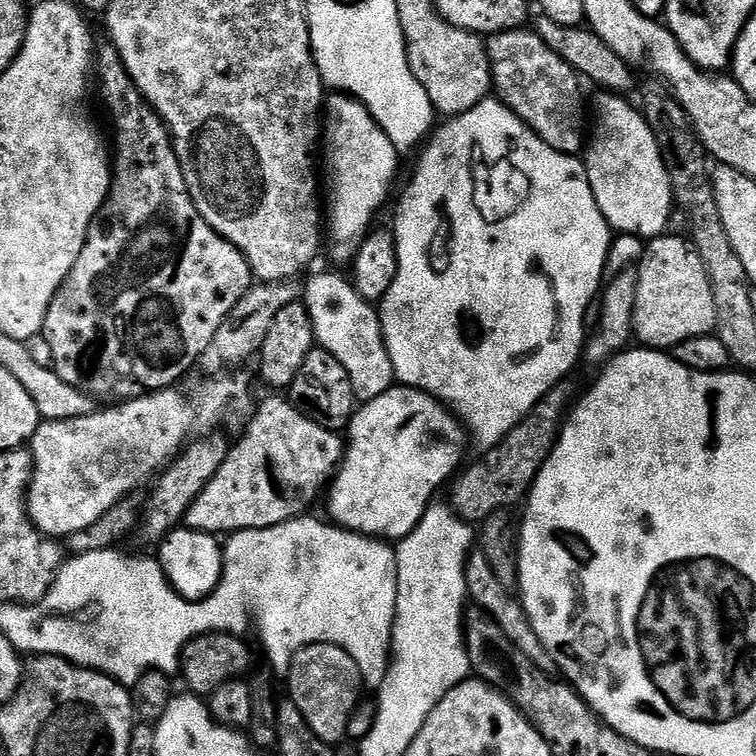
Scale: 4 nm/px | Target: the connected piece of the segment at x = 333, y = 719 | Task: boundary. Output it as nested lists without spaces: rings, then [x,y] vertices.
[[[307,644],[305,648],[300,648],[293,654],[292,661],[288,663],[286,679],[288,679],[287,699],[292,700],[294,706],[298,706],[302,718],[306,718],[306,726],[310,726],[310,730],[322,742],[333,746],[339,745],[339,740],[348,736],[348,723],[352,711],[362,700],[360,696],[362,677],[350,654],[346,654],[344,648],[333,644]]]

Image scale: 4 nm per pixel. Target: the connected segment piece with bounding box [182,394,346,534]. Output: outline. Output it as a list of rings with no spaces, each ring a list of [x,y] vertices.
[[[268,394],[260,404],[260,409],[252,416],[252,421],[244,428],[237,444],[233,443],[224,459],[224,465],[210,478],[210,482],[198,494],[198,498],[182,520],[193,532],[209,534],[231,534],[245,532],[251,528],[269,528],[278,526],[287,520],[294,520],[309,511],[308,508],[316,500],[316,495],[323,493],[329,487],[330,481],[336,475],[340,461],[344,458],[345,441],[339,431],[325,428],[319,420],[304,415],[291,400],[280,394]]]

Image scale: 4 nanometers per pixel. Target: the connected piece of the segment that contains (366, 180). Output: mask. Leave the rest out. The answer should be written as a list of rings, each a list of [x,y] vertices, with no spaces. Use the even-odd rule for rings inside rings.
[[[347,94],[333,97],[322,116],[322,180],[328,183],[326,224],[336,235],[337,258],[351,261],[361,251],[376,211],[388,200],[400,160],[396,157],[397,145],[392,144],[364,103]]]

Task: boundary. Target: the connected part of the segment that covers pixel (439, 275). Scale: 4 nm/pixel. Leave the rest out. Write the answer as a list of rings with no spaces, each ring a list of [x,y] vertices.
[[[489,98],[483,100],[478,106],[474,106],[474,110],[470,110],[461,116],[451,117],[436,132],[436,137],[428,144],[428,149],[420,156],[420,165],[416,168],[416,173],[412,176],[412,185],[404,192],[404,197],[400,200],[400,213],[396,216],[396,228],[394,227],[394,235],[396,238],[396,277],[390,286],[390,290],[386,290],[384,299],[379,301],[378,311],[380,314],[380,329],[384,335],[384,345],[390,354],[390,362],[392,363],[393,377],[403,387],[419,388],[421,392],[429,392],[430,395],[440,401],[445,408],[451,410],[458,417],[461,424],[470,433],[470,440],[480,447],[479,451],[485,453],[490,451],[494,446],[498,446],[506,438],[506,434],[510,434],[510,430],[514,430],[514,426],[518,426],[528,417],[530,410],[539,400],[544,399],[544,395],[551,388],[557,387],[561,383],[560,380],[572,367],[579,361],[582,356],[582,349],[586,344],[586,331],[584,332],[584,315],[588,312],[588,303],[592,299],[597,299],[598,293],[602,288],[602,281],[605,279],[604,267],[608,264],[608,251],[612,248],[612,239],[614,233],[612,227],[606,222],[606,218],[602,218],[602,210],[598,210],[598,202],[594,202],[594,190],[590,190],[588,185],[588,172],[584,169],[584,161],[579,155],[567,156],[564,152],[556,152],[550,146],[546,146],[546,142],[542,137],[536,135],[527,124],[522,122],[522,118],[518,118],[518,114],[514,114],[505,106],[498,98]]]

